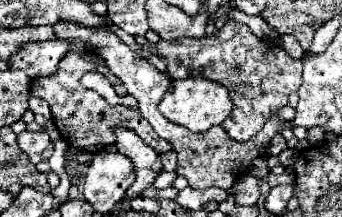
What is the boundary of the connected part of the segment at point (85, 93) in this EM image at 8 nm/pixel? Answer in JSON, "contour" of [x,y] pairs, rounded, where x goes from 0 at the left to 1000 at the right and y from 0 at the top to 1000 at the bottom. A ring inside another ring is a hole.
{"contour":[[[205,230],[187,258],[187,276],[175,276],[170,323],[152,350],[94,369],[94,433],[129,452],[146,479],[152,562],[164,571],[164,590],[175,599],[175,618],[199,654],[199,673],[216,673],[216,682],[234,682],[251,700],[263,691],[269,710],[281,710],[298,682],[333,664],[333,590],[363,581],[363,590],[404,608],[404,627],[456,700],[497,700],[503,664],[491,664],[485,645],[468,645],[450,618],[450,599],[439,590],[433,553],[421,553],[404,507],[386,507],[374,488],[322,488],[298,442],[281,442],[281,424],[269,424],[234,387],[234,359],[269,323],[298,332],[310,350],[310,323],[322,323],[322,313],[310,313],[310,295],[304,295],[304,276],[292,276],[292,258],[269,258],[269,240],[257,240],[257,230]]]}

